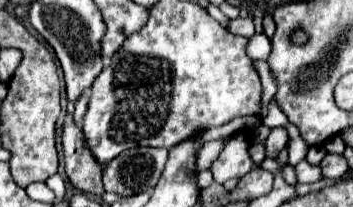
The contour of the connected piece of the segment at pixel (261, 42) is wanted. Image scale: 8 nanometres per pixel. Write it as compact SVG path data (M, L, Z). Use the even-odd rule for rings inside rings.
M255 33L249 41L247 41L247 47L245 47L245 51L247 51L247 55L251 57L251 59L267 59L267 55L269 55L269 51L271 51L271 41L267 39L267 35L259 35L259 33Z

